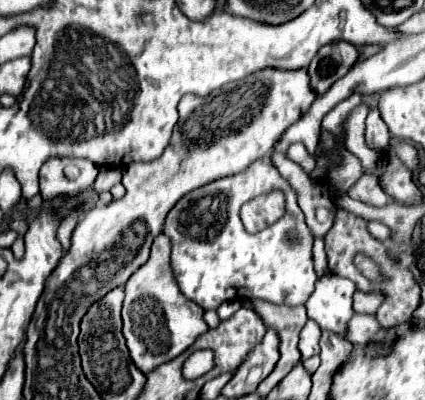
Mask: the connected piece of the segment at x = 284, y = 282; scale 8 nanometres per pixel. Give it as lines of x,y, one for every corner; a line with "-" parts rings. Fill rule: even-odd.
270,155
252,163
246,171
242,171
238,175
216,179
212,183
206,183
204,187
198,187
196,191
190,191
188,195
184,195
184,199
180,199
168,213
162,233
172,243
172,269
174,269
174,275
176,275
176,281
178,281
182,293
206,311
218,309
224,301
234,301
234,299
242,299
242,301
262,299
262,301
276,303
276,305
282,305
282,303
284,305
304,305
306,299
310,297
310,293
314,291
314,283
318,279
314,265
312,265
314,237
308,231
304,213
300,211
300,207
296,203
296,191
292,191
292,187
286,183
286,180
276,173
276,167
272,165
-
272,189
284,191
286,217
280,217
274,225
262,229
256,235
248,233
240,221
242,203
246,203
248,199
252,199
260,193
268,193
-
290,229
298,231
298,237
300,237
298,243
288,241
286,233

